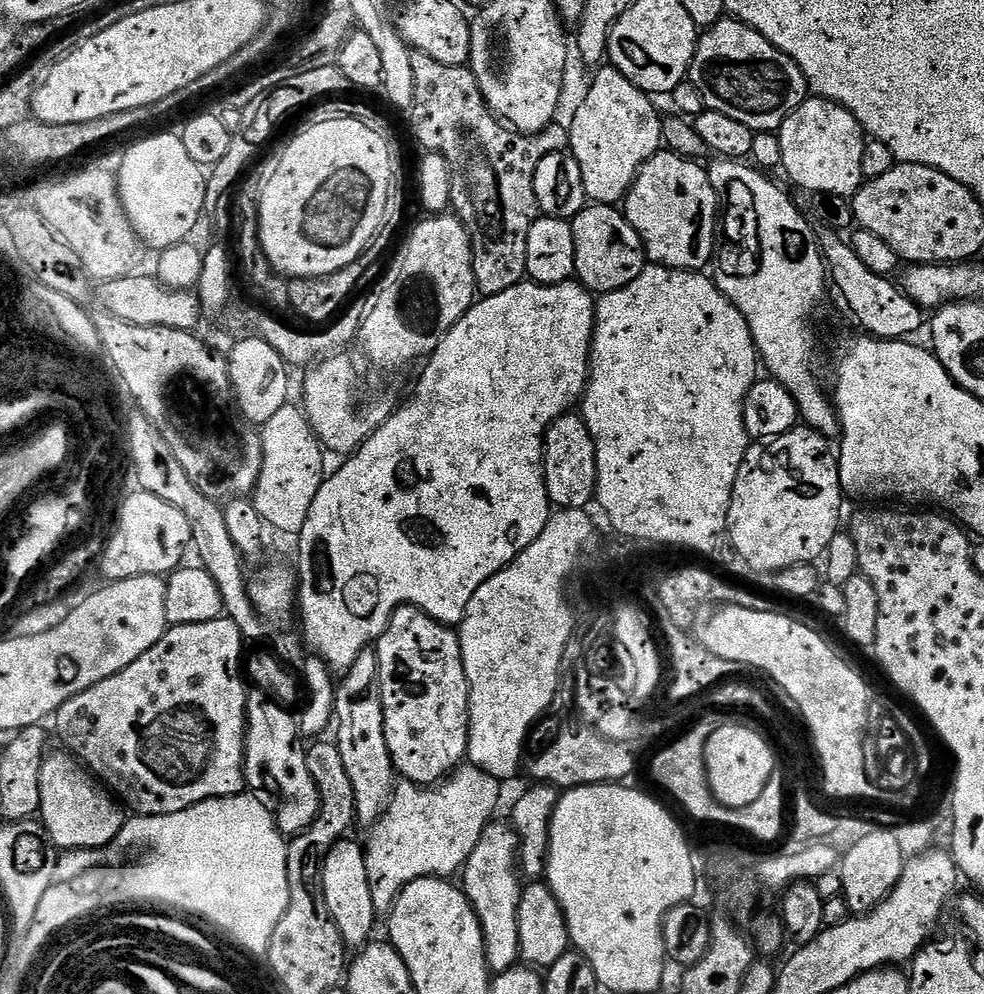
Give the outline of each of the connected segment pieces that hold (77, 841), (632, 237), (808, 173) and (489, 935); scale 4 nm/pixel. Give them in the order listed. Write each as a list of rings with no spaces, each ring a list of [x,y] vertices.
[[[49,751],[42,762],[38,819],[60,850],[104,850],[120,835],[126,819],[121,805],[75,756],[67,751]]]
[[[589,203],[580,213],[572,217],[572,233],[574,234],[574,262],[576,263],[575,279],[593,294],[603,294],[622,290],[622,286],[630,286],[638,274],[646,267],[644,247],[630,222],[619,207],[610,204]]]
[[[806,98],[784,119],[778,133],[782,146],[782,168],[804,188],[805,193],[825,192],[851,198],[865,178],[862,174],[862,150],[866,133],[860,123],[841,104],[819,98]]]
[[[488,823],[482,830],[481,840],[475,846],[462,869],[464,884],[462,891],[467,896],[478,922],[482,926],[482,942],[486,946],[486,962],[489,973],[505,972],[517,967],[521,963],[520,947],[518,946],[518,906],[520,905],[520,893],[522,891],[521,873],[518,871],[518,853],[520,851],[520,839],[516,837],[516,829],[511,823]]]

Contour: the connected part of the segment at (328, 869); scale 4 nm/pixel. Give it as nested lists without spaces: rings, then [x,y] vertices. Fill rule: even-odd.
[[[345,838],[332,847],[330,854],[326,854],[326,862],[320,875],[328,912],[332,915],[332,921],[338,926],[345,945],[352,950],[359,950],[369,943],[373,935],[372,927],[378,919],[378,913],[371,901],[366,860],[365,849],[360,844],[356,845],[352,838]]]

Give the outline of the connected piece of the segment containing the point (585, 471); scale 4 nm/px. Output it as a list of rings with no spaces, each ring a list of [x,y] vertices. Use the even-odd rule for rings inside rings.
[[[565,414],[556,419],[544,434],[544,485],[548,491],[548,499],[557,509],[583,508],[593,503],[596,495],[596,455],[594,442],[590,438],[590,430],[584,425],[583,415]]]

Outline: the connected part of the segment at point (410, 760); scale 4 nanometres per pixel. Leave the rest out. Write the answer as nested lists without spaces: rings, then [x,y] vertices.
[[[404,604],[394,610],[374,651],[378,658],[386,746],[390,750],[392,767],[405,781],[436,785],[463,765],[468,755],[468,679],[462,662],[460,637],[449,625],[430,618],[421,608]]]

